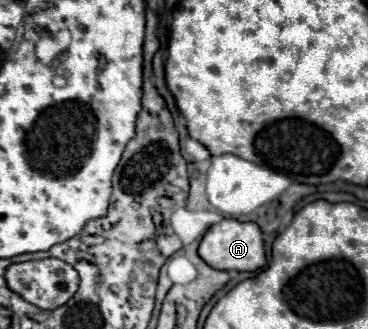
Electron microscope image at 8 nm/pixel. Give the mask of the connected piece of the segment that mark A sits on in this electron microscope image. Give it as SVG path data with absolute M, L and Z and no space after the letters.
M223 218L221 222L213 224L207 234L203 236L199 244L199 256L217 270L239 270L239 272L253 272L265 266L265 248L263 248L263 238L261 230L255 222L239 222L231 218Z

